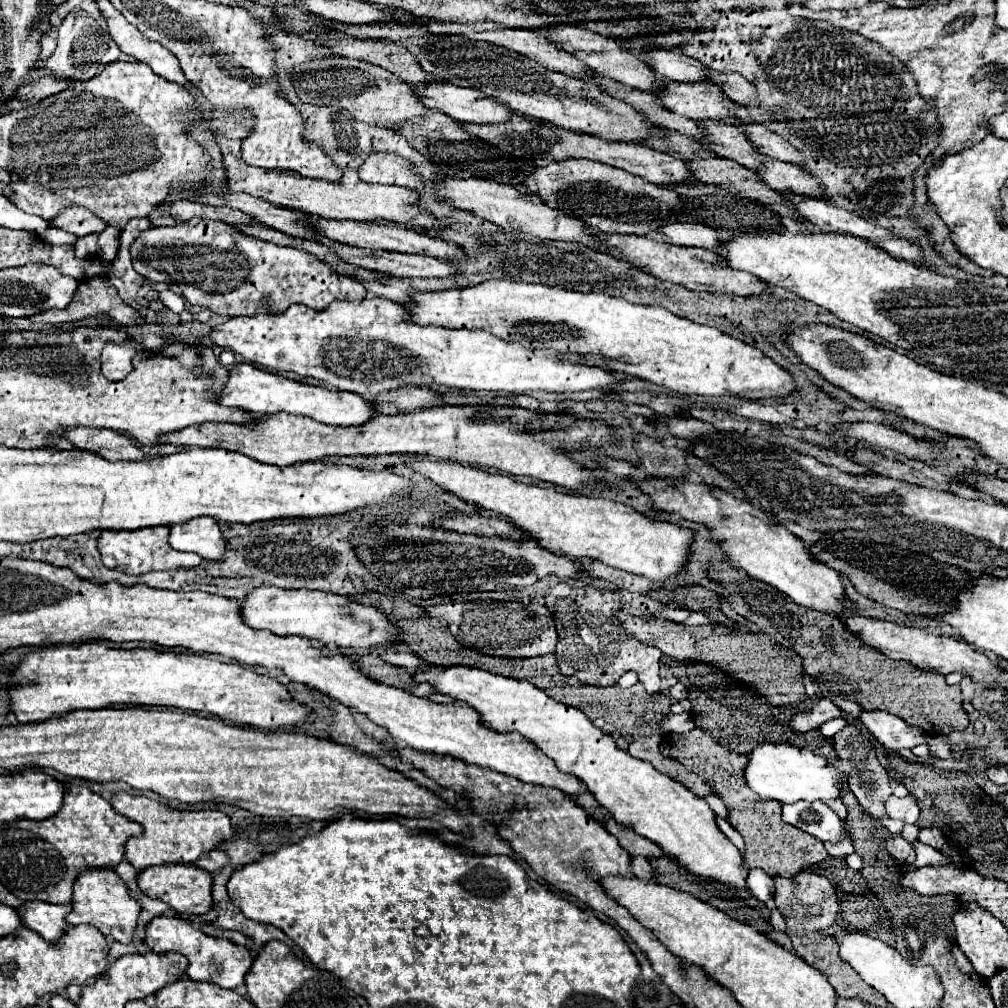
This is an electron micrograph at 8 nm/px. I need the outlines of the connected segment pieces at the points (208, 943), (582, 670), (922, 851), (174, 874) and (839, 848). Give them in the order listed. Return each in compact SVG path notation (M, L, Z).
M167 915L155 917L147 925L145 943L155 953L177 951L177 953L185 955L189 959L189 967L187 967L187 977L189 979L215 983L215 985L225 987L225 989L235 989L235 987L243 985L245 975L249 973L249 967L253 965L253 957L251 957L247 947L235 945L235 943L231 943L229 939L223 939L223 937L205 935L203 931L195 929L189 921L185 921L181 917L167 917Z
M557 583L547 591L545 605L551 611L559 633L555 655L559 659L561 673L573 675L583 683L607 687L617 683L619 677L631 669L639 675L639 681L645 685L647 693L659 691L661 651L629 637L629 633L621 627L619 619L615 617L615 611L621 609L621 597L617 591Z
M915 841L913 849L917 853L917 867L925 867L925 865L933 865L933 867L937 865L939 867L939 865L949 865L951 863L949 857L945 857L941 851L937 851L937 849L933 849L925 843Z
M161 865L161 867L149 867L139 873L139 887L145 895L153 899L161 899L167 905L171 905L177 913L205 913L209 911L213 903L213 879L207 871L201 871L197 865Z
M845 831L845 838L840 843L825 843L828 855L833 857L845 857L854 852L853 842L848 831Z

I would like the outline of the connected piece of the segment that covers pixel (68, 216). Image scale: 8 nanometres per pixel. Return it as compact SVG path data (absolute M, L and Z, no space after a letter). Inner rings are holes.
M67 207L63 209L53 221L51 221L53 227L59 227L59 229L65 229L67 233L73 233L77 237L83 237L83 235L89 235L89 233L101 233L107 225L97 217L93 215L89 209L85 207Z

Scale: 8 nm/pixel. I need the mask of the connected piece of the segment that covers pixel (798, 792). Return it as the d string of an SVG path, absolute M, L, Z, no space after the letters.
M759 743L749 753L749 763L743 771L745 783L753 789L761 799L775 799L781 803L803 801L827 801L839 797L839 783L847 779L847 773L853 771L849 761L837 759L835 763L827 763L823 757L813 755L807 749L799 749L795 745L781 743Z

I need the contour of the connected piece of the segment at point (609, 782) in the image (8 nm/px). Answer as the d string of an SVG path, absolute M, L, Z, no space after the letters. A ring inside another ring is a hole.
M465 665L417 671L415 681L429 681L435 691L465 701L469 707L477 709L481 721L495 731L515 731L533 741L561 771L581 779L617 823L629 825L641 837L655 841L665 853L677 857L679 865L693 875L717 879L731 887L745 885L747 869L741 865L741 851L721 833L709 805L679 781L659 773L651 763L635 759L625 749L619 749L617 741L595 727L579 709L547 697L545 691L533 687L529 681L517 681Z

